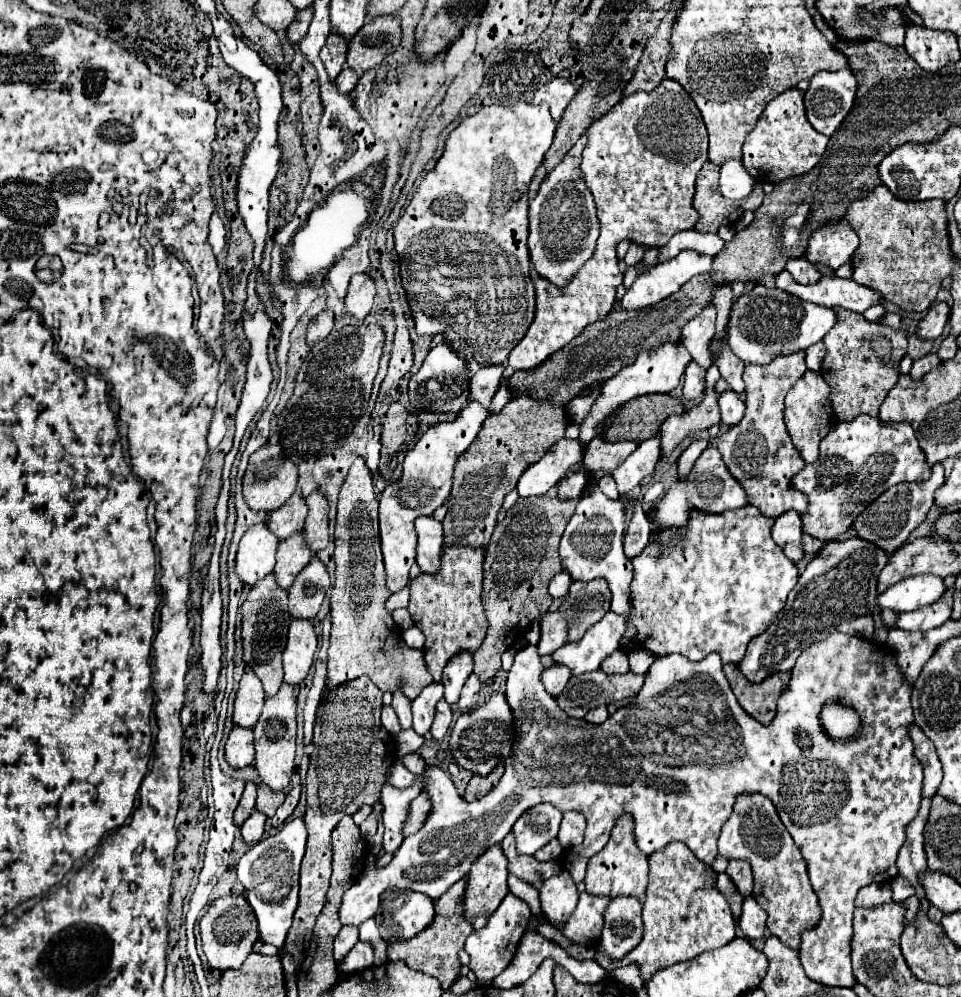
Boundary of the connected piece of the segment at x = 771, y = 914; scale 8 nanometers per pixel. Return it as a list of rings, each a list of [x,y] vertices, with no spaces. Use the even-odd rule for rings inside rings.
[[[740,796],[736,808],[718,838],[720,856],[728,860],[746,860],[754,872],[754,900],[768,914],[768,930],[786,946],[798,950],[800,934],[820,920],[820,906],[812,890],[806,860],[784,828],[774,804],[764,796]]]

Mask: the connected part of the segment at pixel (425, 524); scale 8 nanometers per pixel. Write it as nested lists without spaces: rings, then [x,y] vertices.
[[[420,516],[416,518],[414,526],[418,532],[416,562],[422,572],[436,572],[442,556],[442,524],[432,516]]]

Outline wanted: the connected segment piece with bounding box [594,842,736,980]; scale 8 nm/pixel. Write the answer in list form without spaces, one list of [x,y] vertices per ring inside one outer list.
[[[672,842],[660,852],[654,852],[648,858],[648,864],[650,880],[646,902],[642,906],[642,942],[626,956],[626,960],[620,962],[612,962],[608,958],[600,960],[600,956],[594,956],[594,960],[600,962],[600,966],[606,970],[614,970],[618,966],[626,966],[632,962],[640,964],[642,980],[648,980],[652,972],[664,966],[692,960],[702,952],[726,946],[734,938],[736,930],[730,906],[716,888],[716,872],[710,866],[700,864],[700,860],[696,860],[696,856],[684,842]]]

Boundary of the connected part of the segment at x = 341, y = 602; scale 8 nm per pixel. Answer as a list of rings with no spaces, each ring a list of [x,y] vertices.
[[[360,456],[352,462],[340,488],[334,538],[336,578],[330,594],[332,634],[328,650],[328,688],[354,680],[356,676],[368,676],[378,688],[382,688],[382,692],[394,692],[402,684],[402,692],[414,700],[422,688],[432,682],[432,676],[426,668],[422,650],[412,650],[406,644],[400,644],[400,628],[384,608],[390,592],[384,584],[374,476]]]

